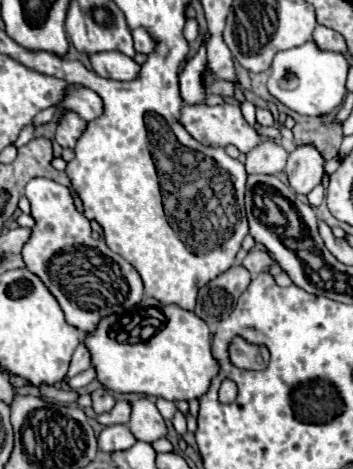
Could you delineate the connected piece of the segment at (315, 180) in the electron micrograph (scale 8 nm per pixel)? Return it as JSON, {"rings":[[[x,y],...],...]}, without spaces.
{"rings":[[[300,146],[288,156],[286,176],[292,190],[298,196],[306,196],[314,186],[322,182],[324,160],[312,146]]]}

